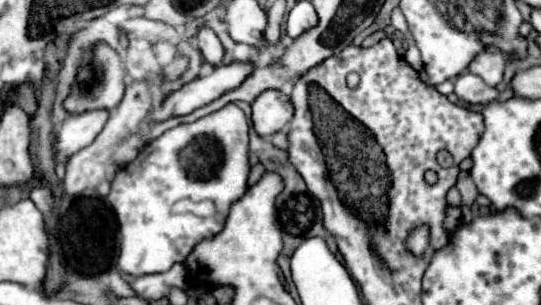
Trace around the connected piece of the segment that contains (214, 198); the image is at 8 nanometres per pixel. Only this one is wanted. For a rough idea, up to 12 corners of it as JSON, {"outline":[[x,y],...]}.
{"outline":[[228,103],[150,141],[108,203],[120,269],[182,263],[246,193]]}

